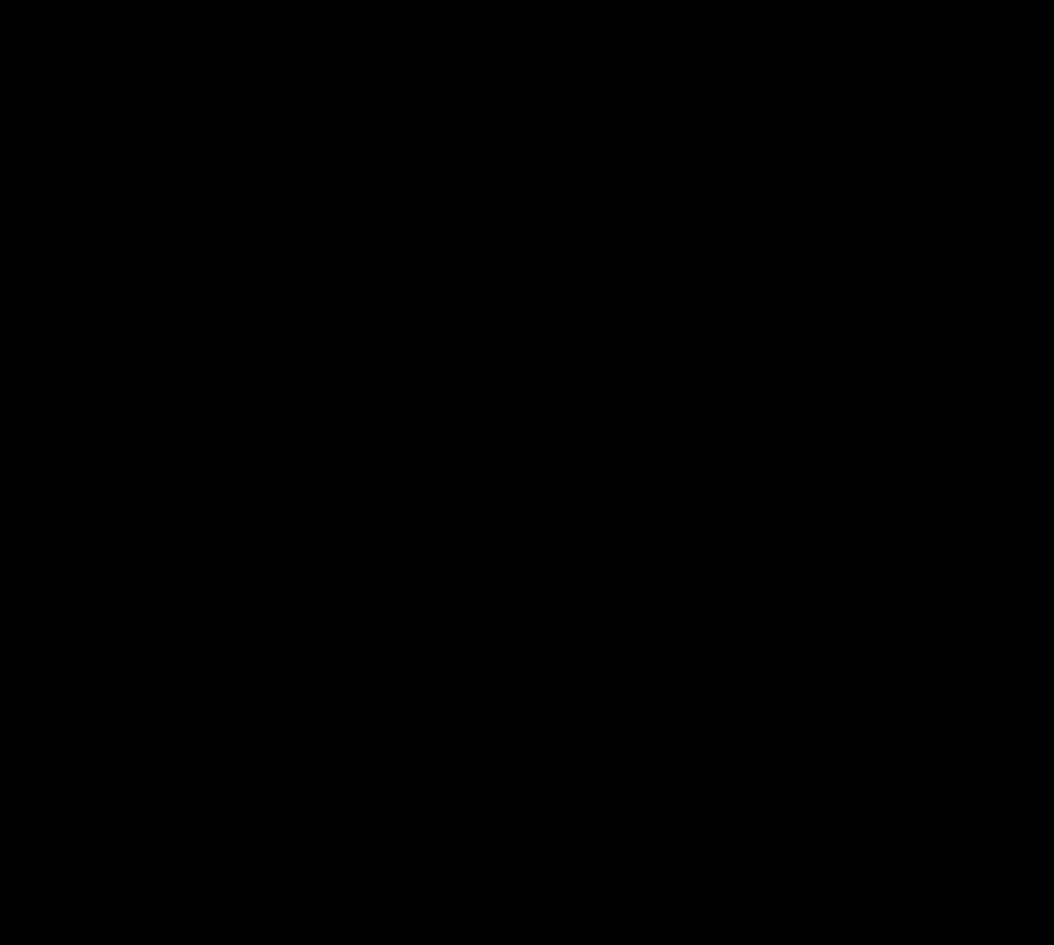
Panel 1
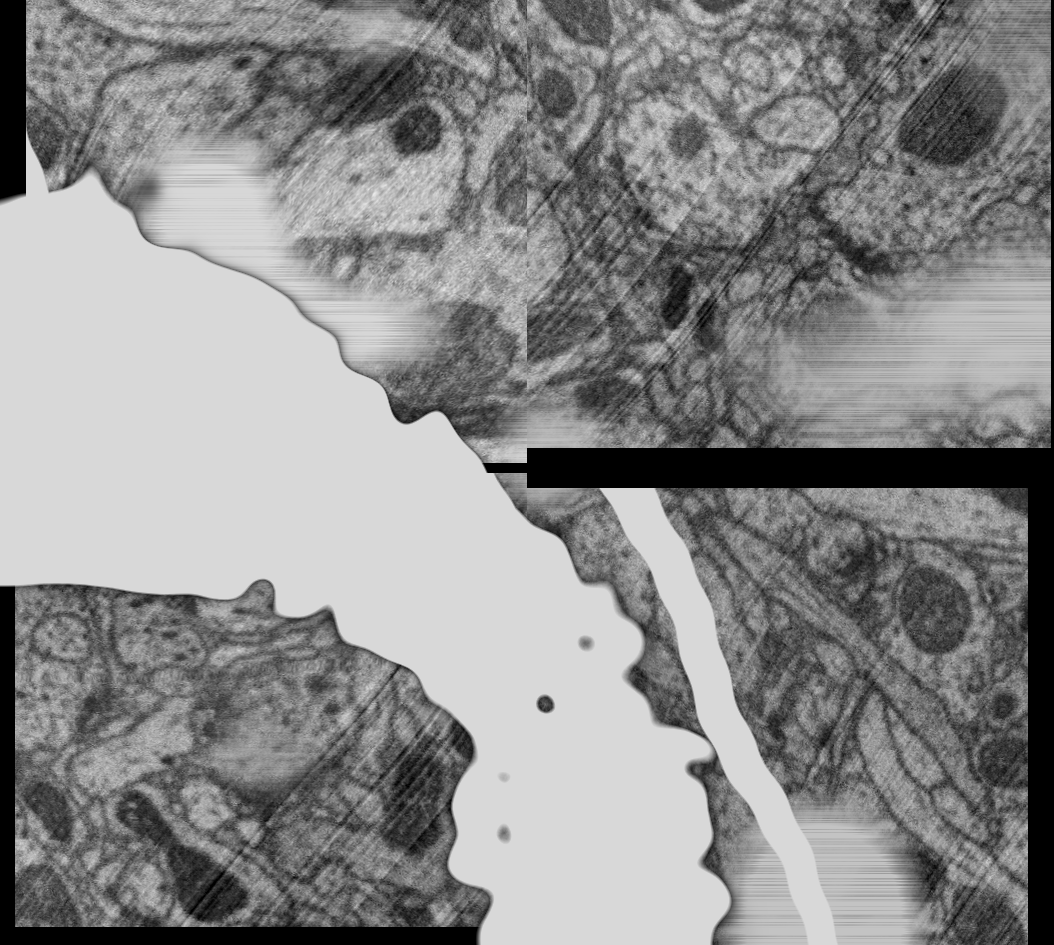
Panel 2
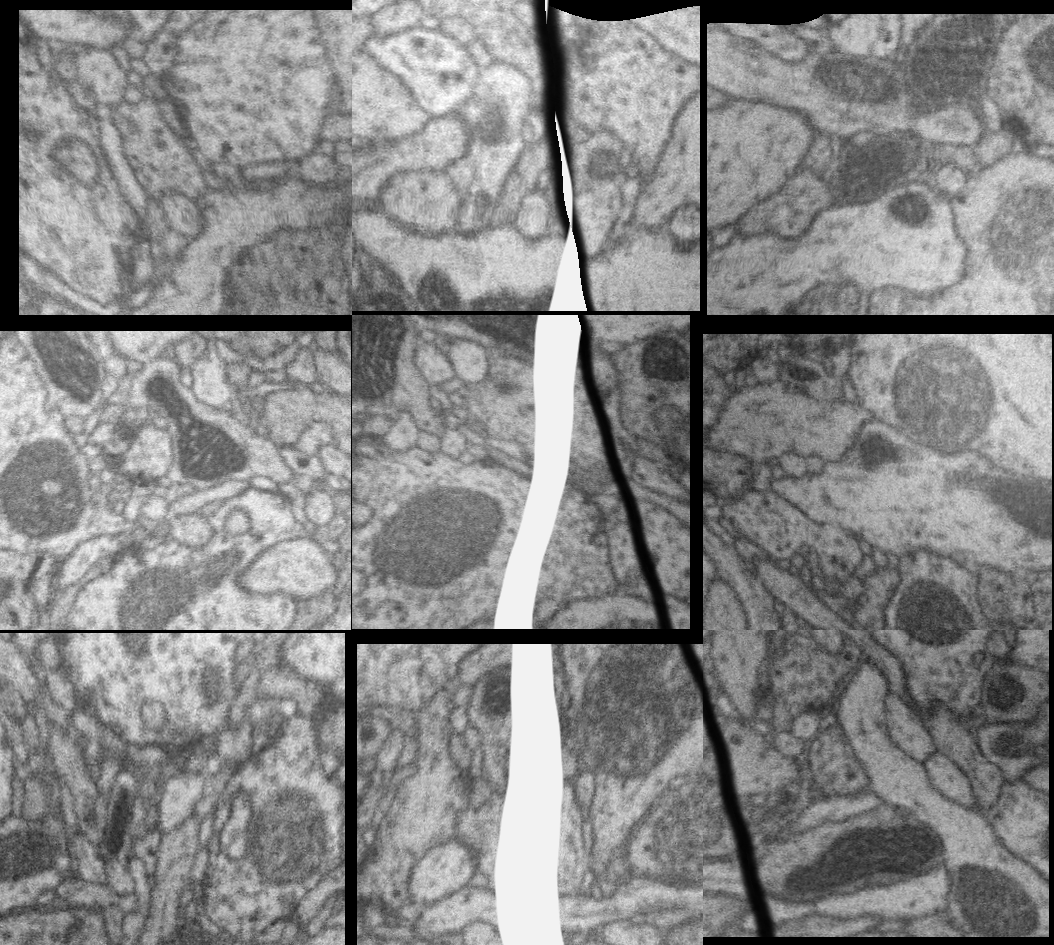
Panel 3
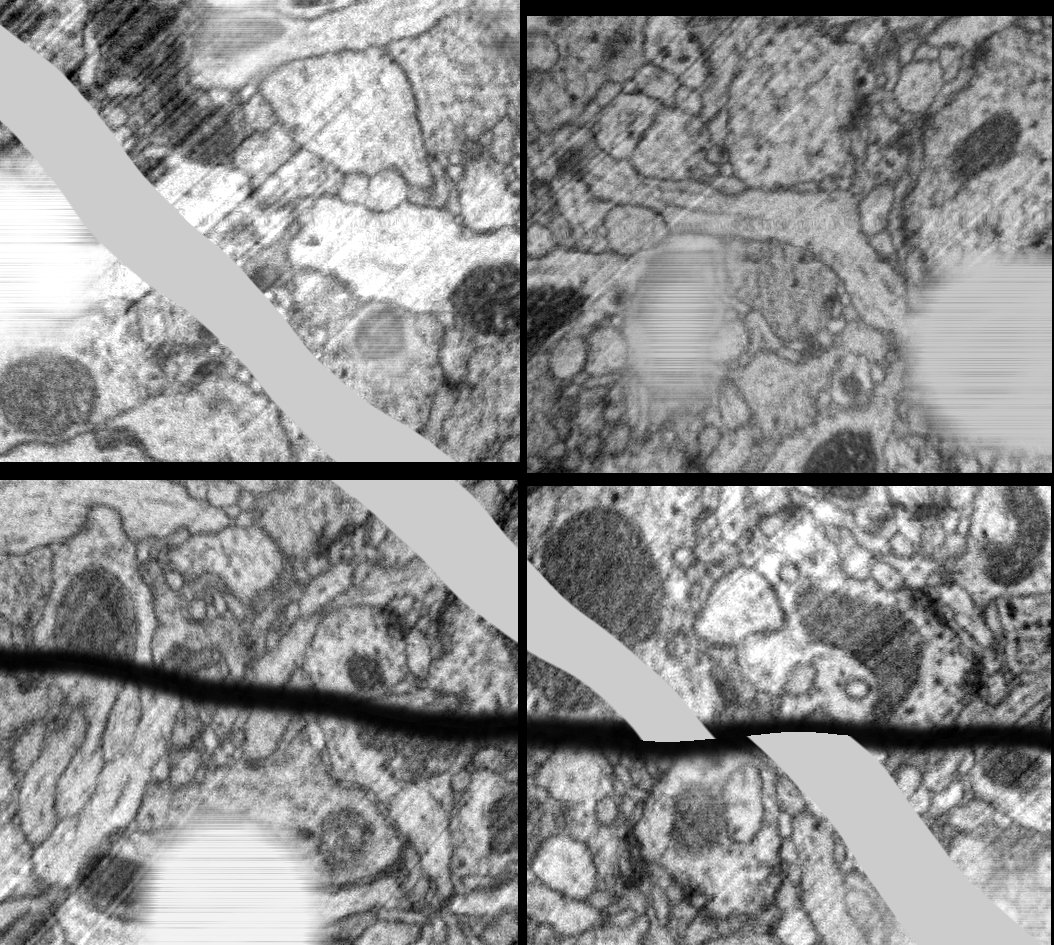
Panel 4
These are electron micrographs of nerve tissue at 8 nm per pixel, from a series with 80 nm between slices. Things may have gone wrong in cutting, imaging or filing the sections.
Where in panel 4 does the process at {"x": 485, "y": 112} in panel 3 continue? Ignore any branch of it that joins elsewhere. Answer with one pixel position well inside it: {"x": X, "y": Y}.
{"x": 586, "y": 213}

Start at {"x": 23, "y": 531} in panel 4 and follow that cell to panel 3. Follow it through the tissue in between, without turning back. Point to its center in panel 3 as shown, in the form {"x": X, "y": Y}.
{"x": 890, "y": 493}

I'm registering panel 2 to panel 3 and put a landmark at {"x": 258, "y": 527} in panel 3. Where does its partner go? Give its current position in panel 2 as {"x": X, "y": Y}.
{"x": 774, "y": 76}

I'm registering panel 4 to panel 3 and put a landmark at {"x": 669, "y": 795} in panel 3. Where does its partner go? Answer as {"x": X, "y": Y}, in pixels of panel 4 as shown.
{"x": 370, "y": 801}

